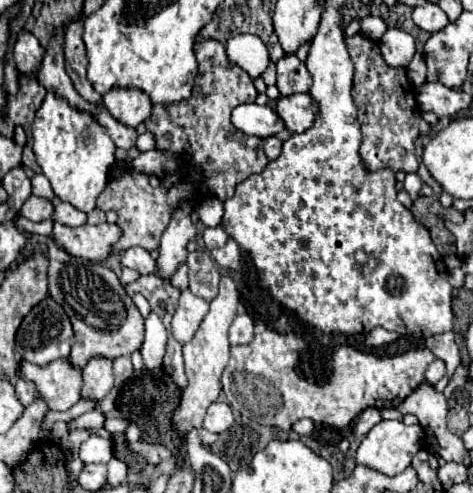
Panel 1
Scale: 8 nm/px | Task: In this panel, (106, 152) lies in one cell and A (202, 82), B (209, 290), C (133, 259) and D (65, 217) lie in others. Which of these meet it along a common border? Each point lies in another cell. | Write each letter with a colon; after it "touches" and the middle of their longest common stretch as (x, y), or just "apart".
A: touches (101, 192)
B: apart
C: apart
D: touches (71, 205)

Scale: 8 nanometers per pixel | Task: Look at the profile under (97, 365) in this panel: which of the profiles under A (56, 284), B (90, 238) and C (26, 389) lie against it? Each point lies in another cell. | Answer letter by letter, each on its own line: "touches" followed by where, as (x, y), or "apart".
A: touches (98, 357)
B: apart
C: apart

